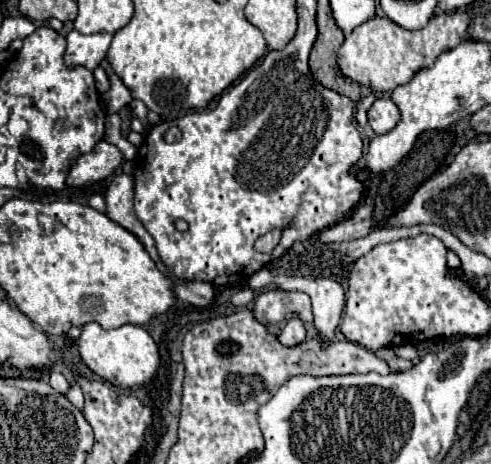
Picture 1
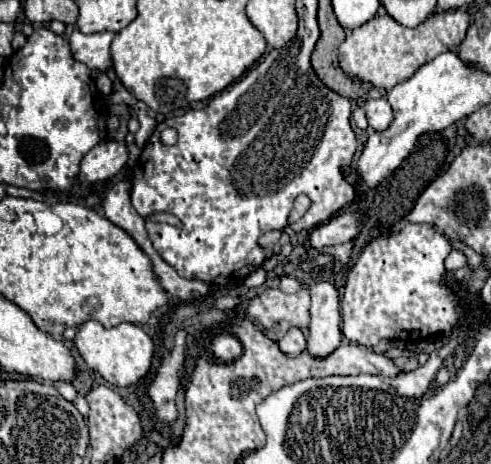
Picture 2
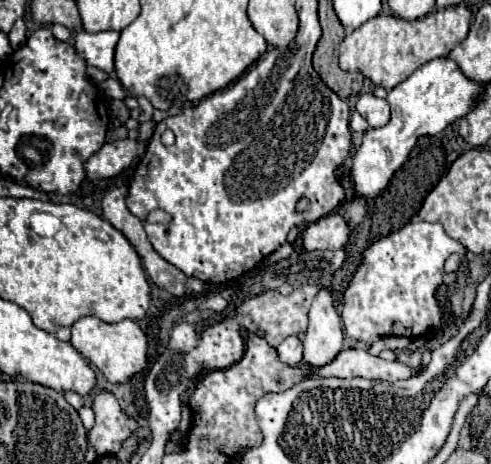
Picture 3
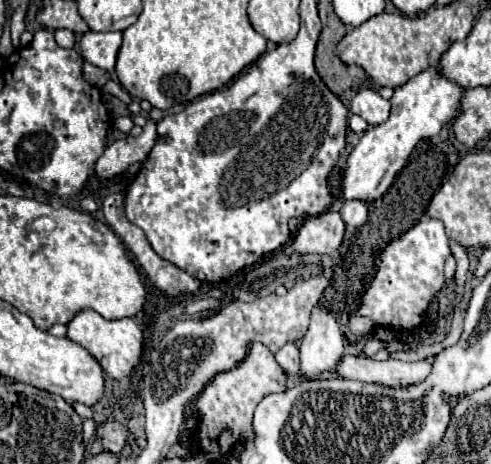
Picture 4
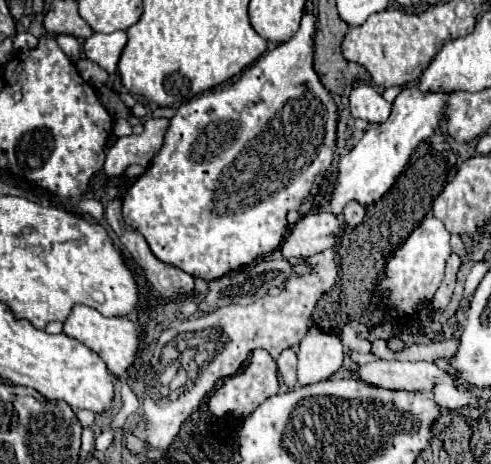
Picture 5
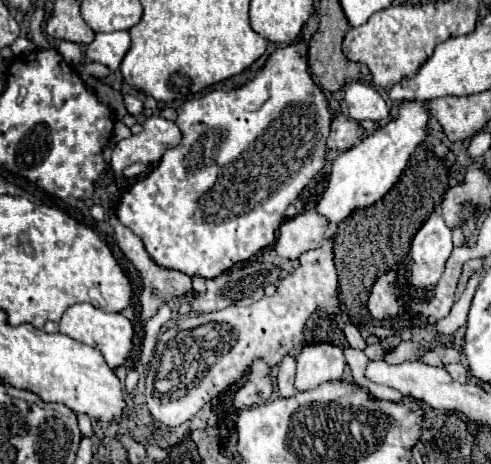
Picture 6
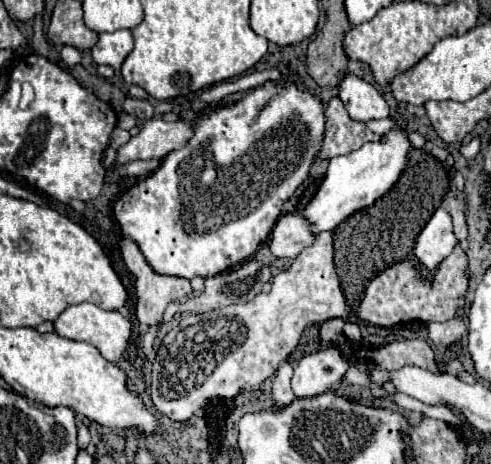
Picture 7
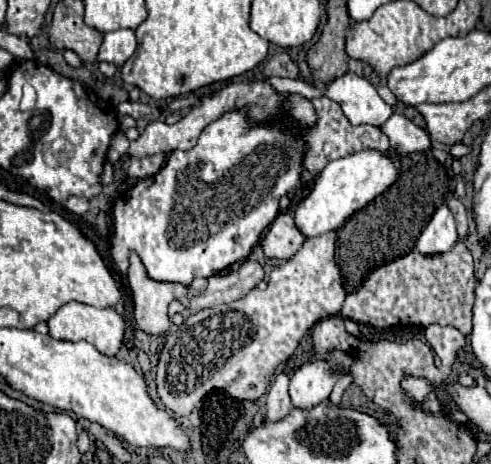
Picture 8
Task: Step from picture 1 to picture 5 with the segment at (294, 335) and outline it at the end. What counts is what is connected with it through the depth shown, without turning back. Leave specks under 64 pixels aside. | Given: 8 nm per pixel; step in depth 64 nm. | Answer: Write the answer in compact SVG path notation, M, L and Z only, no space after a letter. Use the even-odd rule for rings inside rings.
M284 350L278 358L278 372L280 372L280 378L282 378L282 384L292 390L296 388L296 354L294 350Z

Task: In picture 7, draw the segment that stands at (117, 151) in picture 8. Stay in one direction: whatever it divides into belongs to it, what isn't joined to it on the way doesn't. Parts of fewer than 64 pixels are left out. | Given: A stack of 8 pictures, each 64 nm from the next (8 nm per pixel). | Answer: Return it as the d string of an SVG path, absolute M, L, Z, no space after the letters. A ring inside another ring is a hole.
M116 128L116 130L112 132L112 136L110 136L110 148L118 150L118 148L124 146L128 140L130 140L130 134L128 134L126 130L122 130L122 128Z

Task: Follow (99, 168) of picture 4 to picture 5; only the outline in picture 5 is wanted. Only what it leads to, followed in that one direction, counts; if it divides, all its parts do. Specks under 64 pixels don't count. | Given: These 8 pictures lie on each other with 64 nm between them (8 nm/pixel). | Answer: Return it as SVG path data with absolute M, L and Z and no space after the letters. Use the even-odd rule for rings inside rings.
M148 118L140 136L124 136L110 148L104 164L108 176L120 176L130 164L148 166L152 156L160 152L164 144L164 132L168 130L168 118Z

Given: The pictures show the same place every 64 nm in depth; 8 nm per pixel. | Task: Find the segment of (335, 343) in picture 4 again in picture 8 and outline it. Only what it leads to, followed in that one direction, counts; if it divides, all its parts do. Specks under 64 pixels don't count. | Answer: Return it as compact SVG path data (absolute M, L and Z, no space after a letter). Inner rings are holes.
M324 360L302 364L290 378L290 400L294 408L314 408L328 400L340 374L334 374Z

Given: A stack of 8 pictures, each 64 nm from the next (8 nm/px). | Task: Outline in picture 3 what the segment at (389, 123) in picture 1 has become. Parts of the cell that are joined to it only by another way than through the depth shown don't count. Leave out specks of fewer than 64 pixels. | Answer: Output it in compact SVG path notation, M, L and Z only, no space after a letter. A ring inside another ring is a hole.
M372 92L368 94L360 94L358 102L356 102L356 112L360 112L360 116L374 128L378 126L384 126L388 120L390 120L390 108L388 108L388 102L374 96Z

